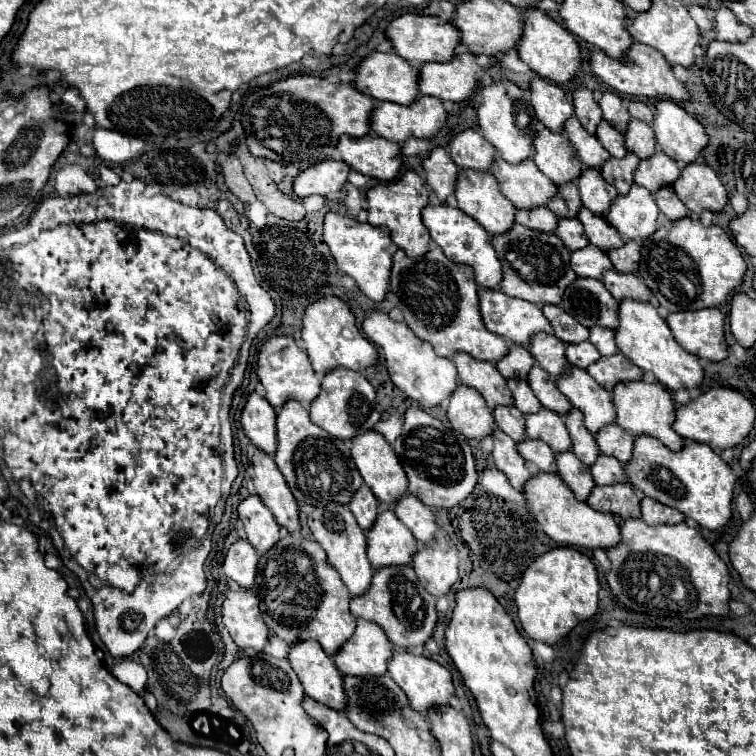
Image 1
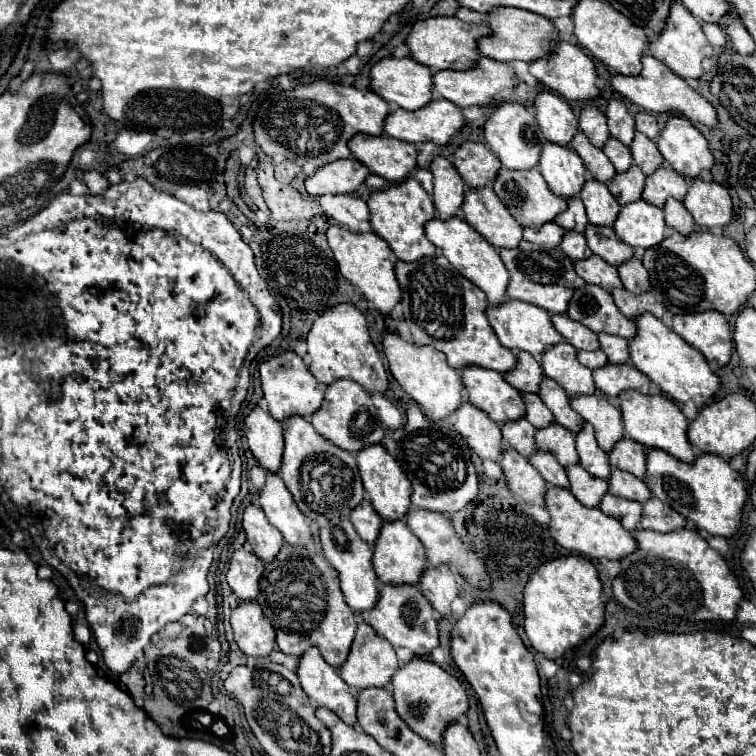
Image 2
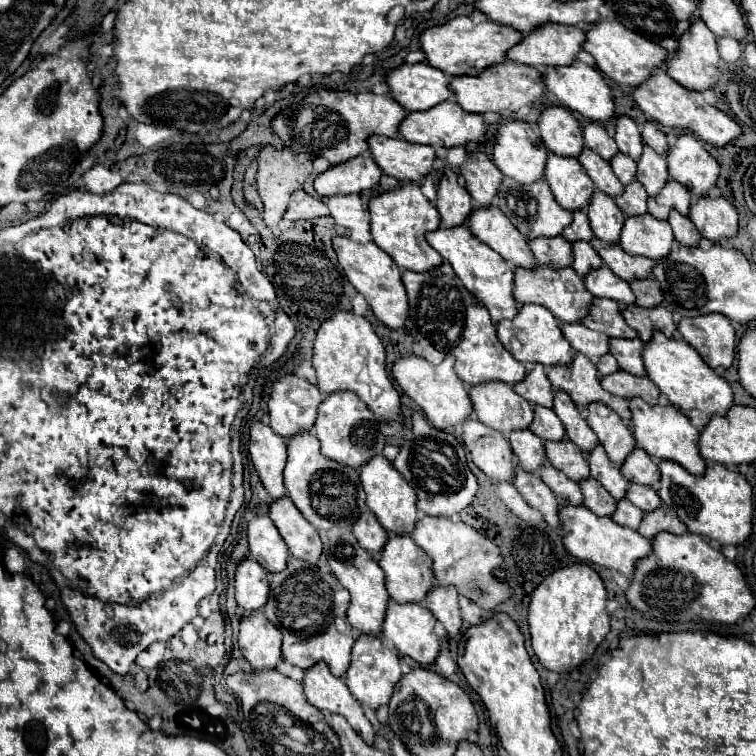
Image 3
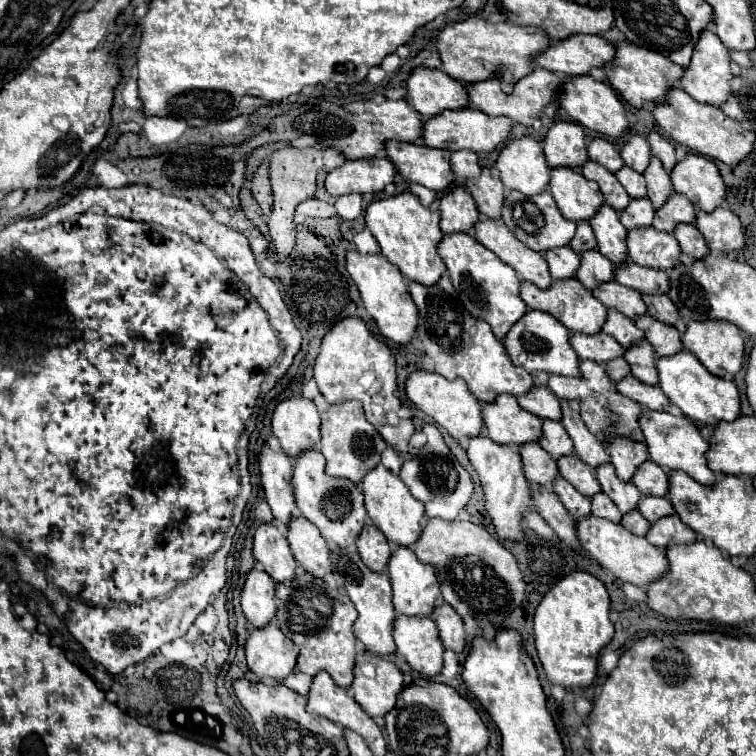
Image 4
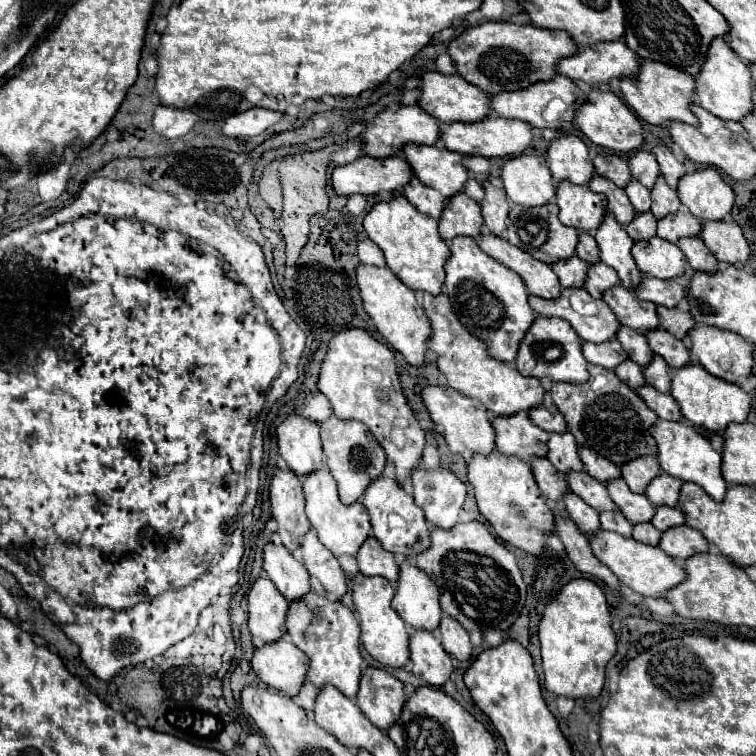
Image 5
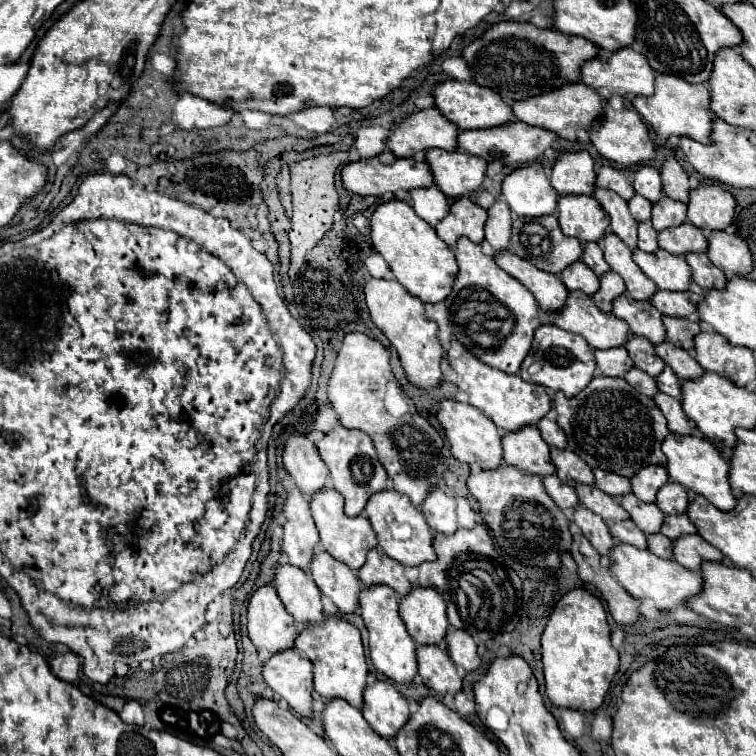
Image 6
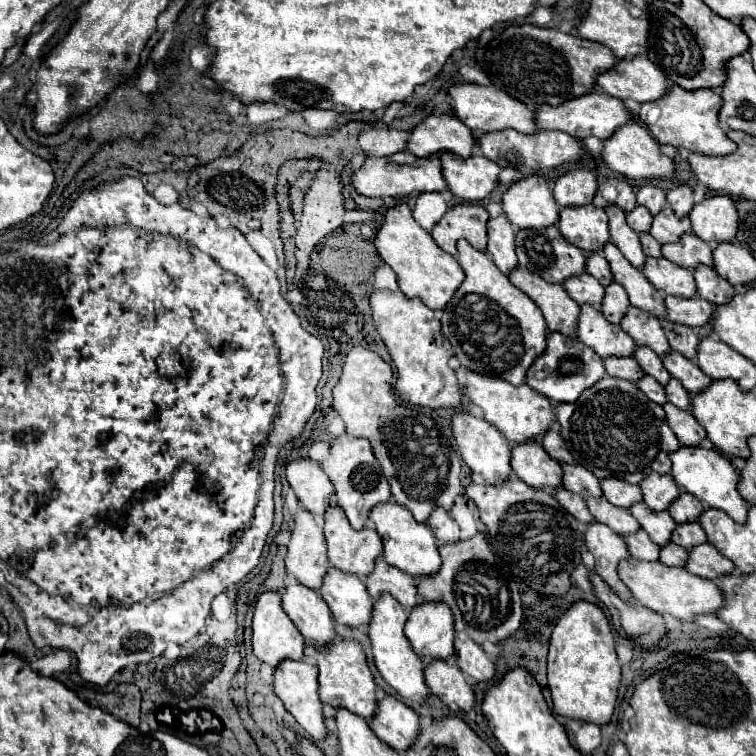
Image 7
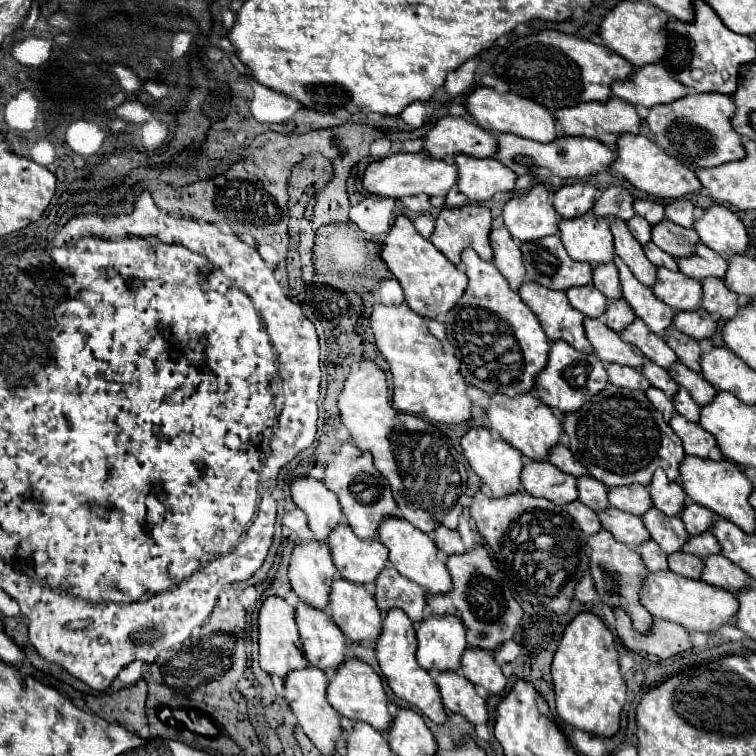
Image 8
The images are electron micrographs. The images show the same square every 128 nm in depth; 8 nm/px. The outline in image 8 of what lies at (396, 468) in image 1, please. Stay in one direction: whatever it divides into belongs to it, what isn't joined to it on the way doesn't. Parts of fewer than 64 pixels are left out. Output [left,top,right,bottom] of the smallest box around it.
[378,516,450,594]

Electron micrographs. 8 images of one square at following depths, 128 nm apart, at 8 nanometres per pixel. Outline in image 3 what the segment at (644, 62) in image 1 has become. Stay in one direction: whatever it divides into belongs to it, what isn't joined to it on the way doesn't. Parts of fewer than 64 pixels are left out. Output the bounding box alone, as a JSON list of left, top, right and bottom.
[632,68,742,146]

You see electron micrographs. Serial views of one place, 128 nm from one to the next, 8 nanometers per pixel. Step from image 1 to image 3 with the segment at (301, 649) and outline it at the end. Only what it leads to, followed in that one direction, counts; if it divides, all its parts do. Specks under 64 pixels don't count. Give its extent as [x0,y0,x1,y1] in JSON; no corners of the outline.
[302,662,376,744]

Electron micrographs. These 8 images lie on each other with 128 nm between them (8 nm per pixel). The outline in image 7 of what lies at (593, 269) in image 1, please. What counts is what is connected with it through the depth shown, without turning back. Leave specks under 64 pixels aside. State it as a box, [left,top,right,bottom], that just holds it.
[620,306,670,356]

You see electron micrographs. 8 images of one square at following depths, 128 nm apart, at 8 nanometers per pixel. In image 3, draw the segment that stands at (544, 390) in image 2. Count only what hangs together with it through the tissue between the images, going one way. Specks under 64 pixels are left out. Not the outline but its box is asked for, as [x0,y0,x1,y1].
[552,390,596,452]

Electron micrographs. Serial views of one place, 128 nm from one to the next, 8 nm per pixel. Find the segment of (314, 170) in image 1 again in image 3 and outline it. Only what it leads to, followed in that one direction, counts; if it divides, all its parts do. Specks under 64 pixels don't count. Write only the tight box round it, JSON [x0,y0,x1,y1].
[314,154,382,196]

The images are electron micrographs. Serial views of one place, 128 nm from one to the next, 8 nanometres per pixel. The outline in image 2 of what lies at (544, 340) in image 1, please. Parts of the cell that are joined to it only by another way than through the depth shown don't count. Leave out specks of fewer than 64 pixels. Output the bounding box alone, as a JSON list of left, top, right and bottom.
[542,342,596,396]

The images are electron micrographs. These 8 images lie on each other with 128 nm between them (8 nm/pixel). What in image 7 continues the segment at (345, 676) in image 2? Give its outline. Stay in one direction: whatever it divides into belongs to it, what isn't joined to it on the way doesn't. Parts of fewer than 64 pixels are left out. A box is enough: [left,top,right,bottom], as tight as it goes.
[368,696,418,752]

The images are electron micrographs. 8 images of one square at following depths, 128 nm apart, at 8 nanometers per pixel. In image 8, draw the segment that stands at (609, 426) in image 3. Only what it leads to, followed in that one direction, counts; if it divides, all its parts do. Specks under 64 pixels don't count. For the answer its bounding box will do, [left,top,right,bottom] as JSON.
[648,468,686,516]

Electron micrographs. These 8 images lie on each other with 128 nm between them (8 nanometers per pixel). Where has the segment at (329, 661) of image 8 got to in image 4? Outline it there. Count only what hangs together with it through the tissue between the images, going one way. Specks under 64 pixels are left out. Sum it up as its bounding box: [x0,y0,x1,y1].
[254,524,296,582]

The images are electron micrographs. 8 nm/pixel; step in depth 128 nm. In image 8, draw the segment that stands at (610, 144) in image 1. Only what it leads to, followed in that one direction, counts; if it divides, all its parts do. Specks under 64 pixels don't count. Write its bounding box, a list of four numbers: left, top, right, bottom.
[628,216,650,244]

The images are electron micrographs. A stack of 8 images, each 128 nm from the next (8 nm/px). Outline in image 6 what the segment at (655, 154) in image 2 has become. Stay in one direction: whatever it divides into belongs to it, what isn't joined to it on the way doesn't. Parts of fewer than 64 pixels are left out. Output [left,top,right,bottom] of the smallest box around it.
[652,196,686,230]

